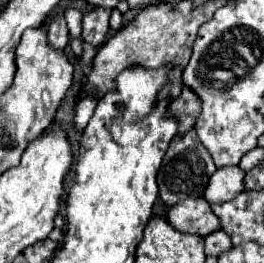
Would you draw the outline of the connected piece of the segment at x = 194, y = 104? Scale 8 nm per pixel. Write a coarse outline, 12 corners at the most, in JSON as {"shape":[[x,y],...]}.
{"shape":[[182,88],[170,104],[170,112],[180,120],[178,134],[194,128],[202,102],[198,94]]}

